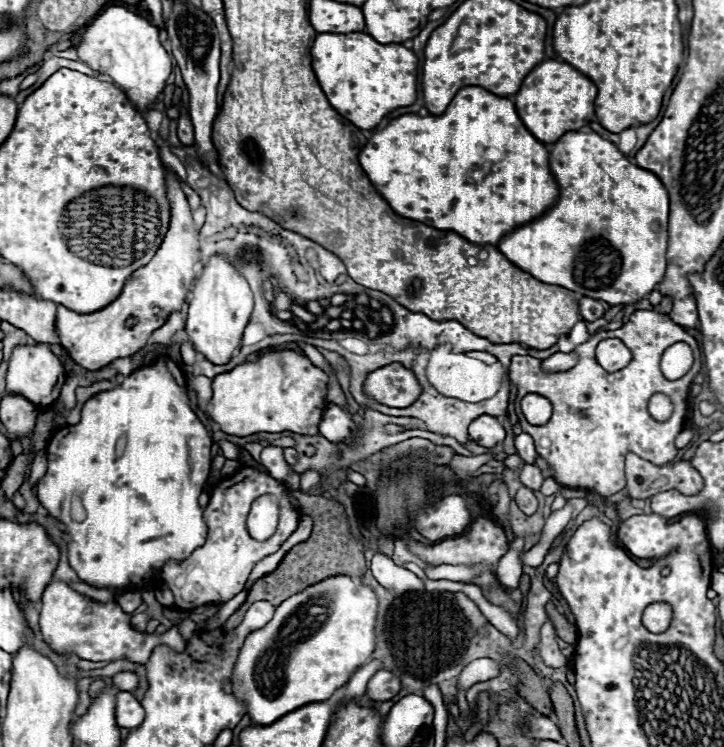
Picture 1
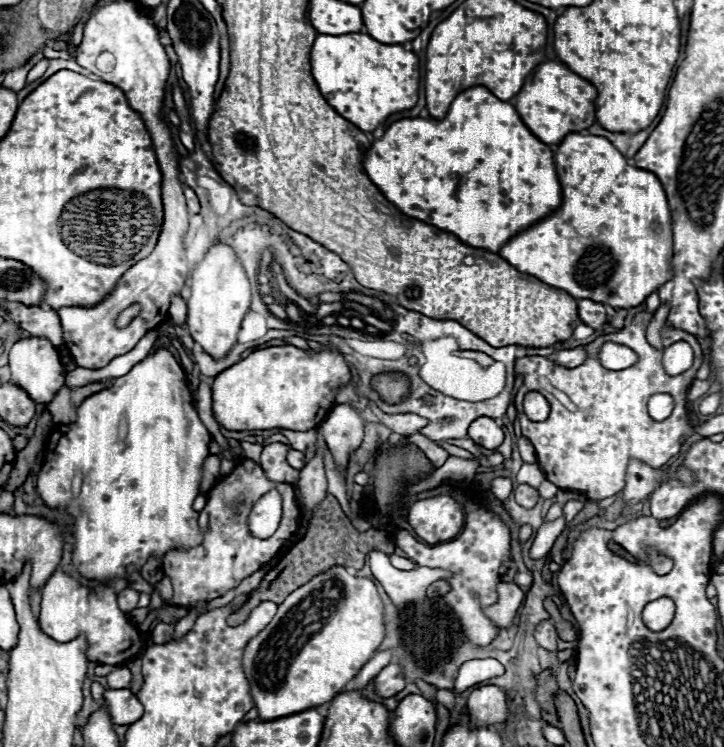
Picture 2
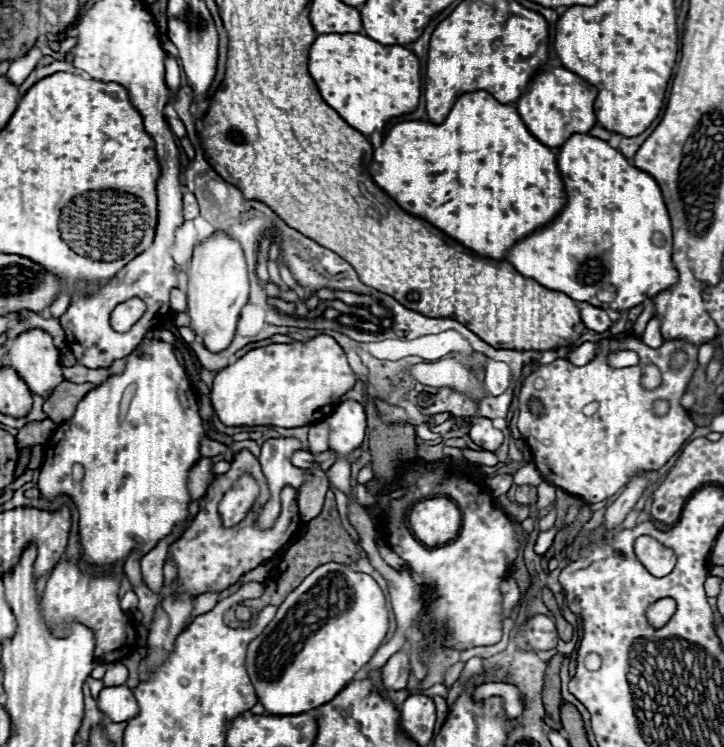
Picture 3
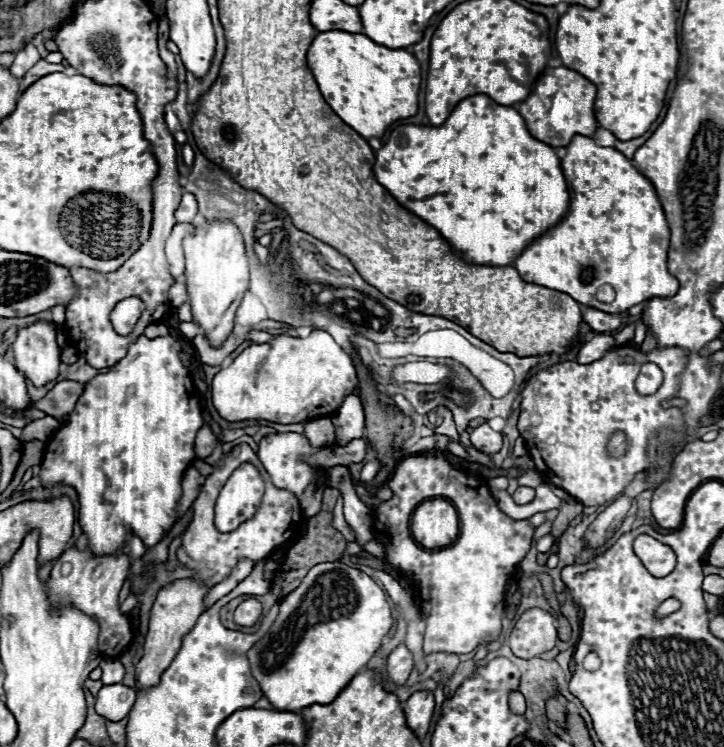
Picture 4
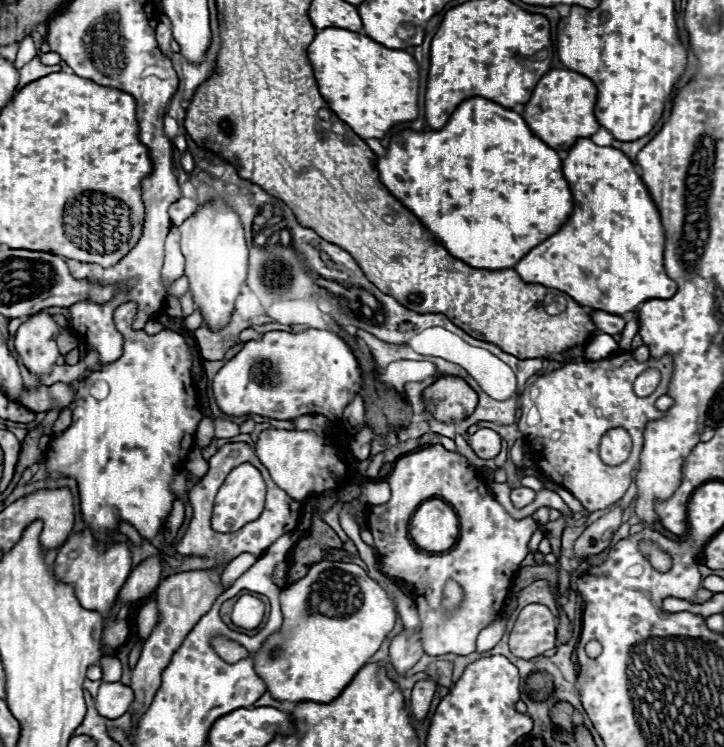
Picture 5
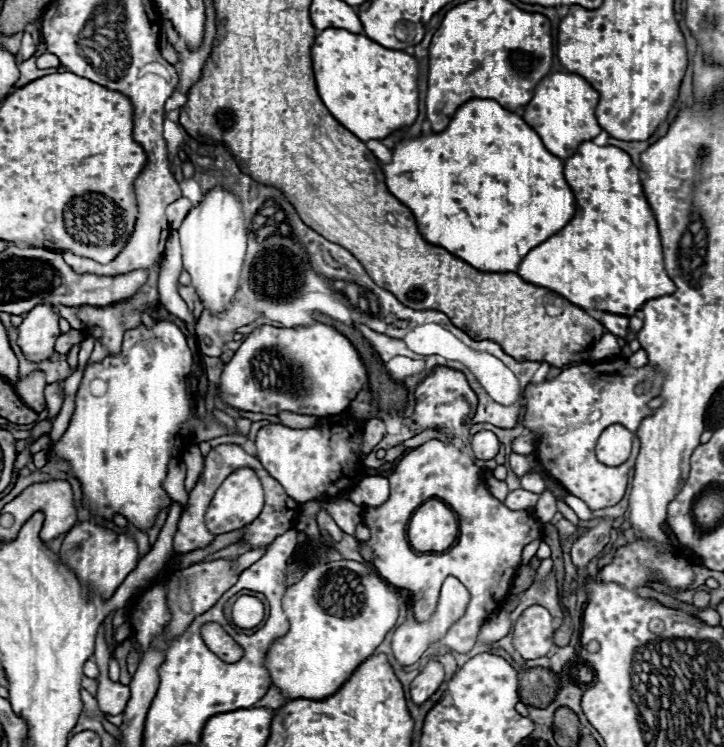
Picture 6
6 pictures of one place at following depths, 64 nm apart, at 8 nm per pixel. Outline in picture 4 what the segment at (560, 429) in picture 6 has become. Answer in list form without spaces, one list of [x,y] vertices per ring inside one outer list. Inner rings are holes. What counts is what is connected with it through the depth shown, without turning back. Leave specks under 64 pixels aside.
[[[626,344],[610,348],[592,364],[565,361],[534,374],[520,392],[518,430],[536,470],[542,472],[550,484],[564,488],[584,506],[602,506],[618,498],[638,472],[652,468],[650,440],[664,430],[672,428],[672,432],[676,432],[686,428],[678,408],[672,406],[664,410],[660,406],[660,402],[678,396],[680,376],[686,364],[688,352],[684,348],[654,348],[644,354],[634,344]],[[624,356],[632,356],[634,364],[620,364]],[[644,362],[654,362],[664,372],[662,386],[650,396],[642,396],[636,390],[636,378]],[[534,412],[540,416],[540,424],[536,426],[530,422]],[[614,432],[624,432],[628,438],[628,448],[620,458],[608,452],[608,442]]]

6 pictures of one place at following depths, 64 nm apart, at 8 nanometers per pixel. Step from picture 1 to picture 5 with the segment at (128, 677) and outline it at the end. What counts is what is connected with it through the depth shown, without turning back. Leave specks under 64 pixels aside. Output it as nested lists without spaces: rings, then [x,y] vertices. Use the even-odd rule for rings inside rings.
[[[104,656],[104,658],[100,660],[100,666],[102,666],[102,670],[104,670],[104,676],[102,676],[104,682],[120,682],[122,664],[120,664],[118,658],[114,658],[114,656]]]

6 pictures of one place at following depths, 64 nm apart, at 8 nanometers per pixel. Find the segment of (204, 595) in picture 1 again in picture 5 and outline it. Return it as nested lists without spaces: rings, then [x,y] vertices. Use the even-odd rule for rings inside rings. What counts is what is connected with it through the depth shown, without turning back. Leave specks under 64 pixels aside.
[[[238,442],[238,444],[226,444],[222,446],[212,458],[210,458],[210,470],[208,474],[190,490],[190,506],[194,510],[192,514],[192,520],[188,524],[188,530],[184,534],[184,538],[176,544],[176,552],[184,558],[188,556],[200,556],[200,558],[208,558],[212,560],[214,564],[210,568],[214,568],[218,574],[222,574],[226,570],[226,566],[238,556],[238,554],[244,554],[244,552],[250,552],[254,556],[262,556],[280,536],[288,534],[288,532],[294,532],[298,522],[300,522],[300,516],[302,516],[302,502],[290,498],[284,490],[280,490],[268,470],[260,464],[260,460],[256,458],[256,452],[244,444],[244,442]],[[242,462],[250,462],[254,464],[264,480],[266,480],[266,486],[268,486],[268,492],[266,492],[266,504],[264,504],[264,510],[262,514],[254,520],[254,522],[248,522],[244,524],[238,532],[230,532],[230,534],[220,534],[220,532],[214,532],[212,526],[210,526],[210,520],[212,520],[212,504],[214,504],[214,498],[216,498],[216,492],[218,488],[222,486],[222,482],[226,480],[226,476],[230,474],[230,470],[234,470],[236,466],[240,466]]]

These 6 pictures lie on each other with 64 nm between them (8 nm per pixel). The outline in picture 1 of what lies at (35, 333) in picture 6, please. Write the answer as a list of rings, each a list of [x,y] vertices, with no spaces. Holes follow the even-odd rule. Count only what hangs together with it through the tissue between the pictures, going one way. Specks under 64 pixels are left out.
[[[18,346],[12,352],[10,368],[6,376],[6,392],[22,396],[40,408],[48,408],[60,396],[60,390],[66,382],[66,372],[60,360],[46,346]]]

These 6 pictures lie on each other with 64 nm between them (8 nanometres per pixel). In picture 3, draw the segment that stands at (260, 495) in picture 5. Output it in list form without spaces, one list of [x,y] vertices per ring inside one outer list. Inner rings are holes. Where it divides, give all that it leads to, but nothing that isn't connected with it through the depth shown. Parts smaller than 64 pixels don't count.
[[[242,476],[222,498],[220,514],[224,526],[238,524],[238,516],[246,516],[246,508],[252,508],[258,496],[258,484],[250,476]]]

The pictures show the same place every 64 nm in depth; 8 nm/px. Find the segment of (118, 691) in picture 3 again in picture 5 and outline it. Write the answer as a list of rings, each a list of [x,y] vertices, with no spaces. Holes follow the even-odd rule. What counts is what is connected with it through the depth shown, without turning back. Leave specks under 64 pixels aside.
[[[102,682],[98,696],[96,696],[96,710],[100,716],[116,720],[130,710],[134,702],[134,692],[130,686],[120,682]]]

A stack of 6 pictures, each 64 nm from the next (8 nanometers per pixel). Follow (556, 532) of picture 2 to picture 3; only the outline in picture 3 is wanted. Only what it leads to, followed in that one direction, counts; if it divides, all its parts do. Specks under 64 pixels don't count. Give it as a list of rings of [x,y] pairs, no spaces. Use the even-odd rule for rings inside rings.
[[[552,526],[552,528],[550,528],[550,530],[546,530],[546,532],[540,532],[540,534],[538,534],[538,540],[536,540],[536,546],[534,546],[534,552],[542,556],[542,554],[552,546],[556,532],[558,532],[558,528],[556,528],[556,526]]]

